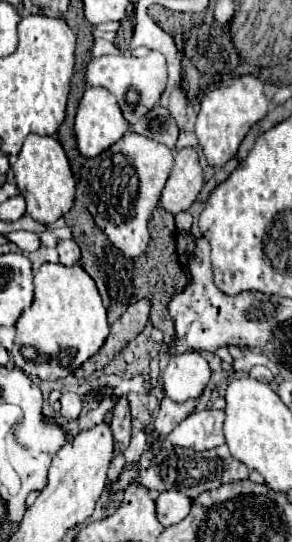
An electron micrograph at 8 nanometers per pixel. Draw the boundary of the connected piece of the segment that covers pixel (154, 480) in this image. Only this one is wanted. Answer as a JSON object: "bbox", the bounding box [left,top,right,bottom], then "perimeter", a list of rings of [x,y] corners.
{"bbox":[113,445,249,499],"perimeter":[[[165,445],[161,449],[161,453],[157,455],[157,459],[153,461],[153,465],[147,469],[147,471],[139,471],[137,473],[137,465],[133,469],[123,469],[119,481],[113,485],[113,491],[115,493],[117,489],[125,489],[129,487],[129,483],[133,479],[139,477],[139,483],[145,485],[147,489],[157,489],[157,491],[181,491],[185,493],[189,499],[195,499],[199,497],[201,493],[205,491],[211,491],[211,489],[217,489],[225,483],[231,483],[231,481],[239,481],[239,479],[249,479],[249,467],[243,465],[241,461],[233,459],[227,445],[219,445],[215,449],[209,449],[209,451],[193,451],[193,449],[173,449],[171,445]]]}

